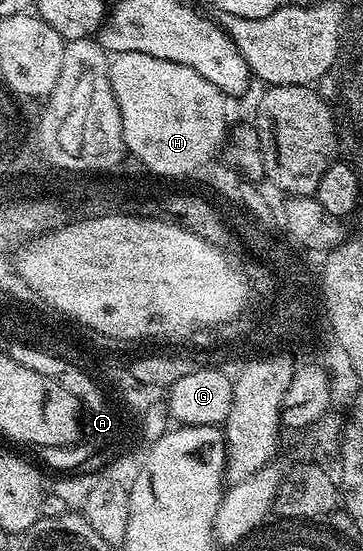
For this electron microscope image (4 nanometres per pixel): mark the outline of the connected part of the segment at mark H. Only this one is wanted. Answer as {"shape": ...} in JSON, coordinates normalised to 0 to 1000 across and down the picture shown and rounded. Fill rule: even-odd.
{"shape":[[[331,94],[306,111],[306,154],[333,200],[344,267],[369,269],[405,298],[438,312],[510,312],[532,305],[581,281],[592,261],[631,247],[628,176],[598,163],[587,149],[554,142],[543,127],[521,127],[521,120],[455,113],[455,105],[421,105],[410,98]]]}

